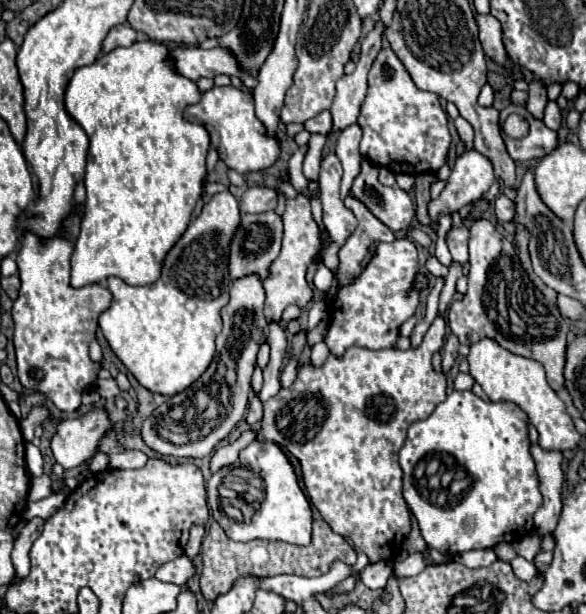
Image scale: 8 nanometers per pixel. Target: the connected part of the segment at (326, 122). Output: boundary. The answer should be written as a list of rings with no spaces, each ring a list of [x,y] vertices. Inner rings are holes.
[[[321,111],[319,115],[315,115],[313,119],[305,121],[305,129],[309,133],[321,133],[321,135],[329,135],[333,129],[333,119],[329,111]]]

